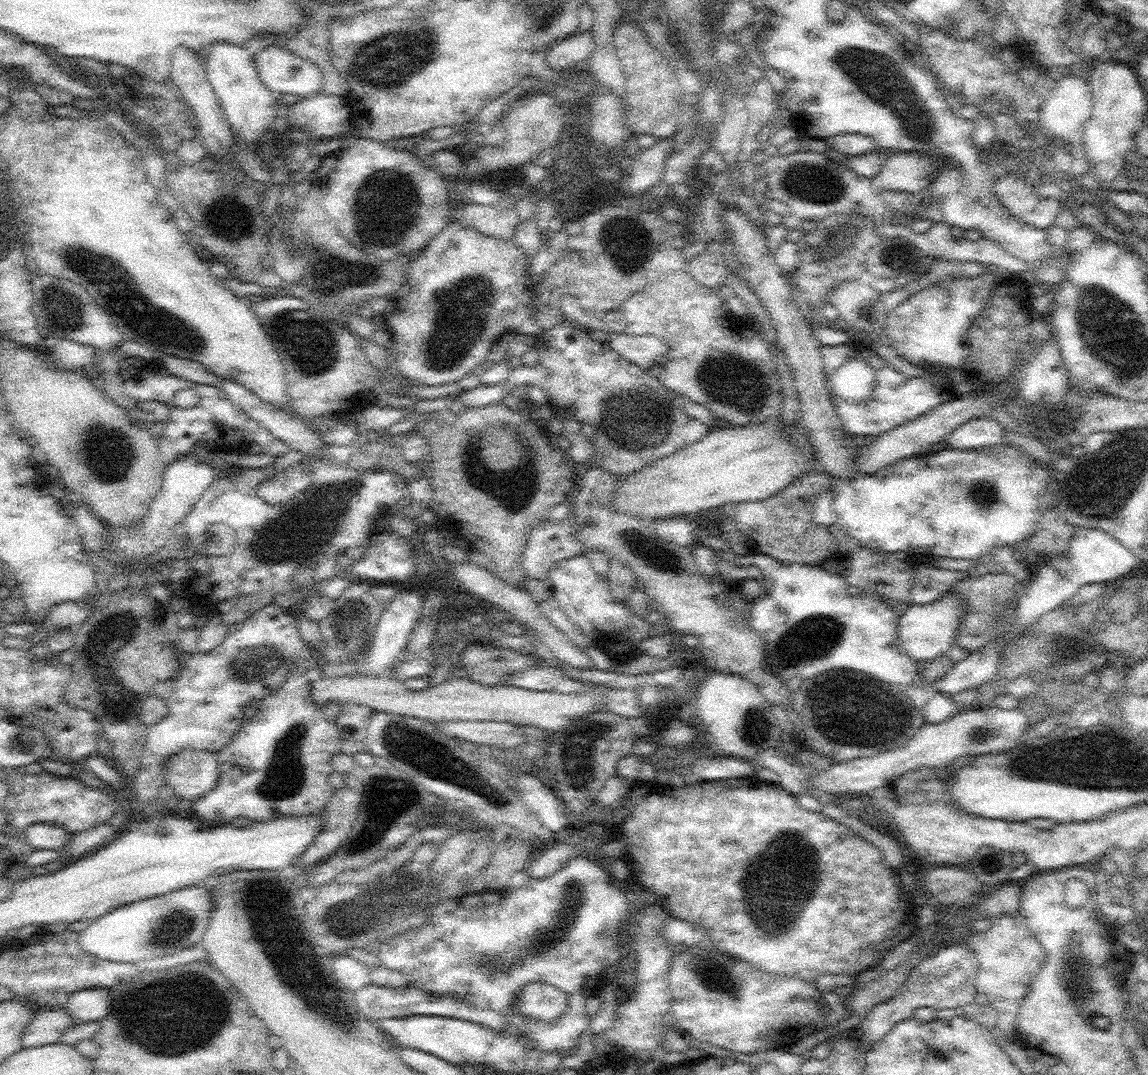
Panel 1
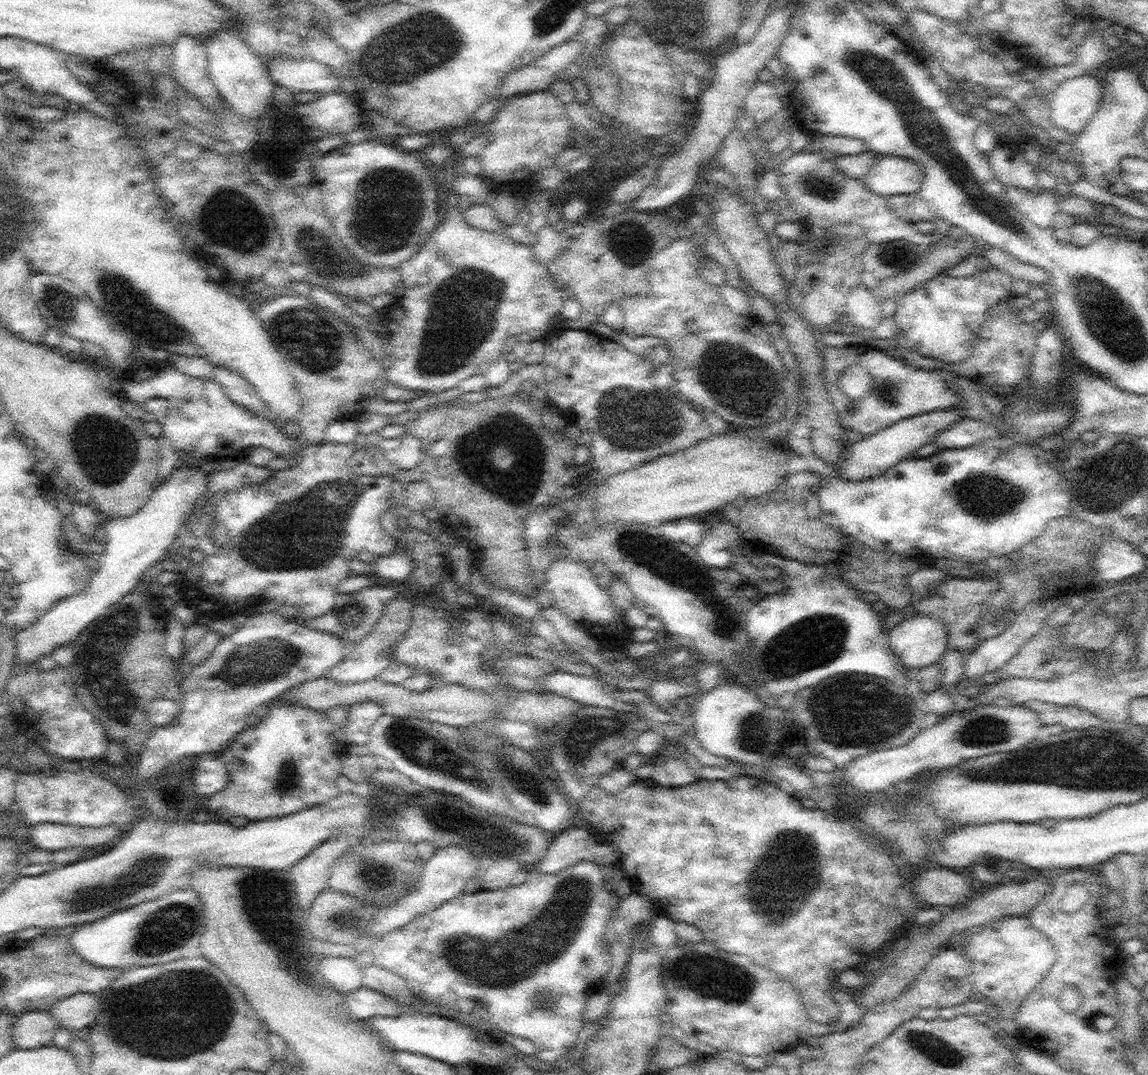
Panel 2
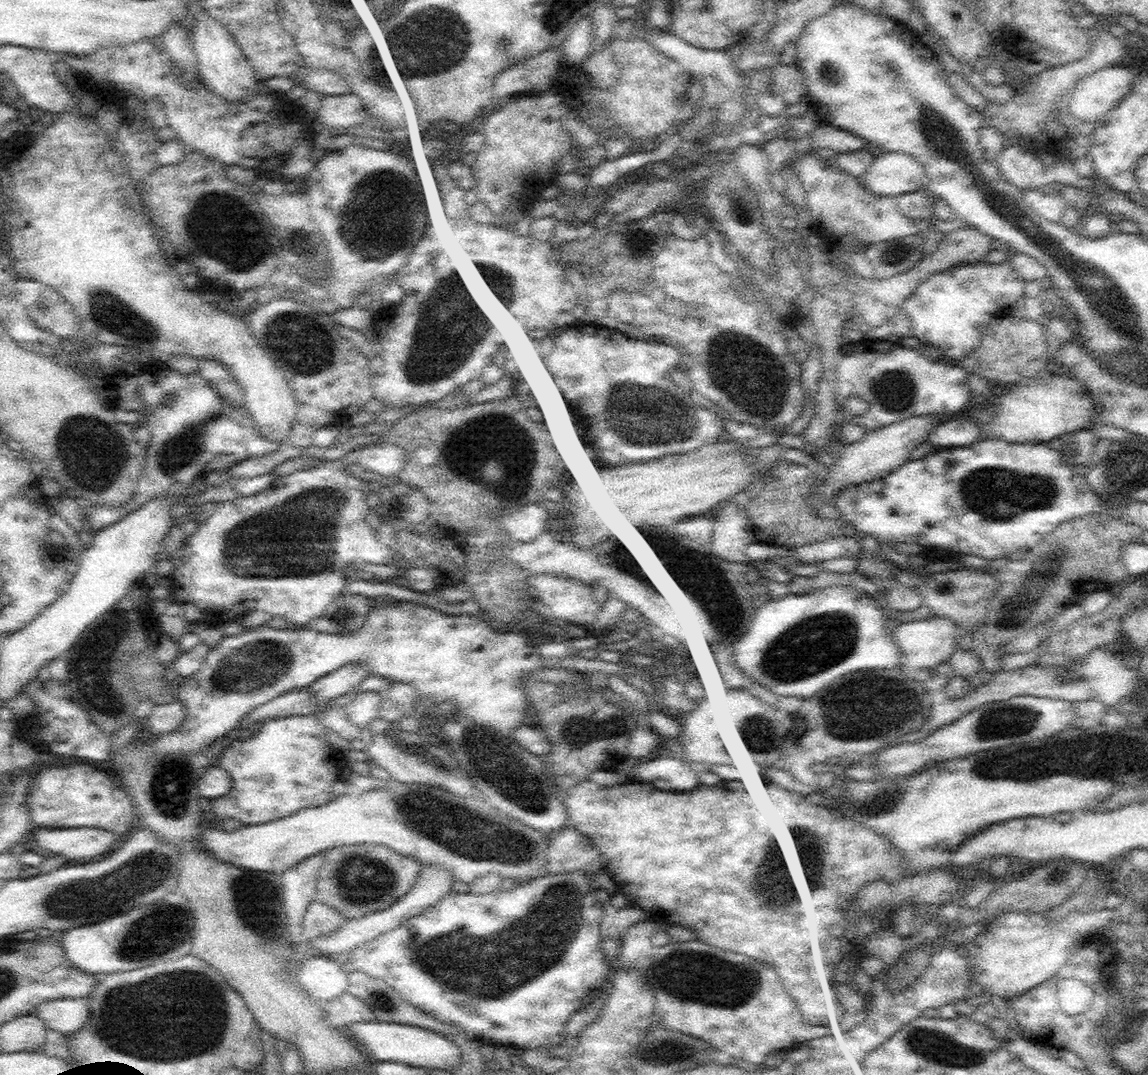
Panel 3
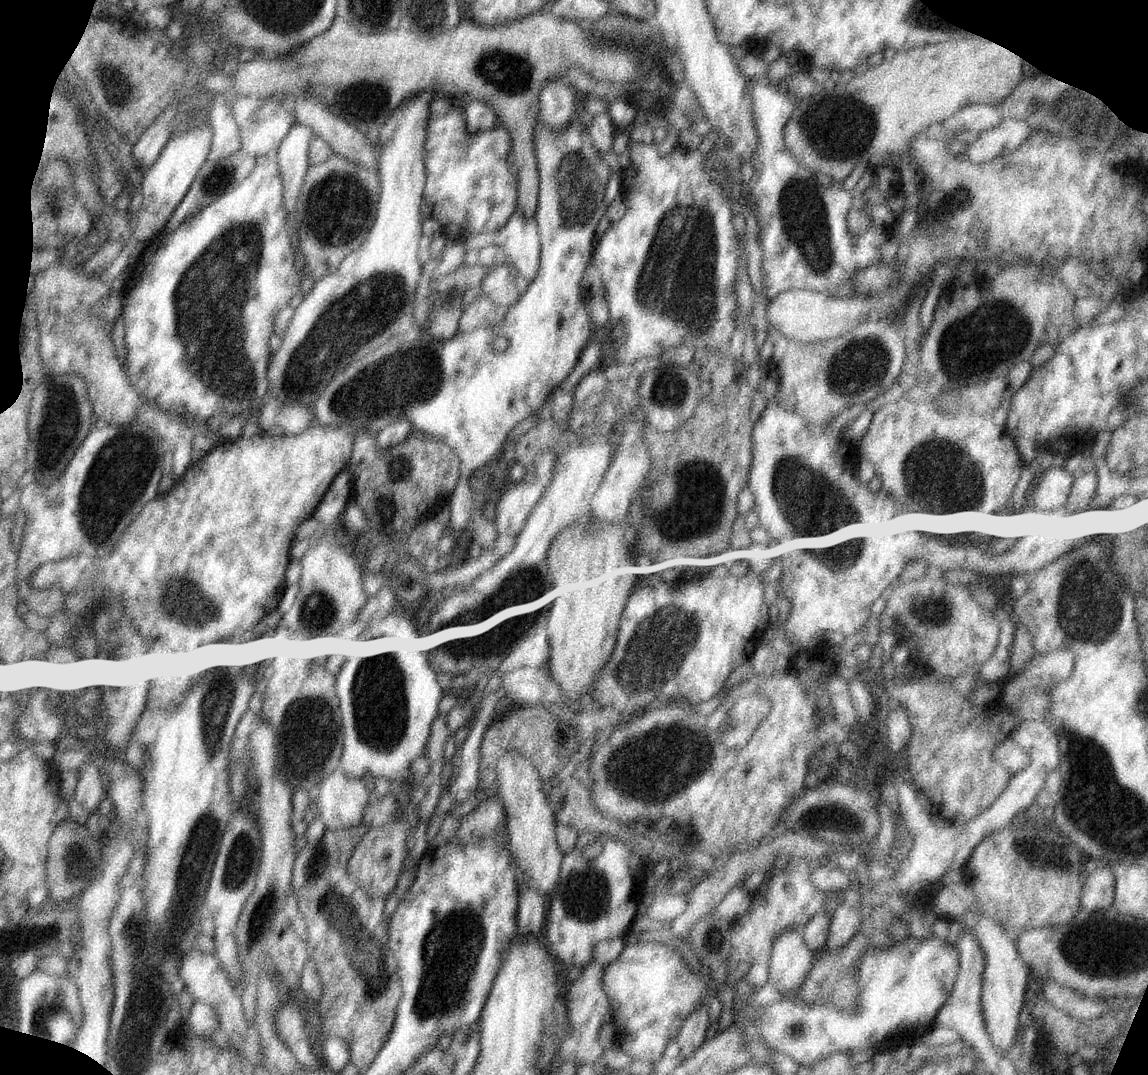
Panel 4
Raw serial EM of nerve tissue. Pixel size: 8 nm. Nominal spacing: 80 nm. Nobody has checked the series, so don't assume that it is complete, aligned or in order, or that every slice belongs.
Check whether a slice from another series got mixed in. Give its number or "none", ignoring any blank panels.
none

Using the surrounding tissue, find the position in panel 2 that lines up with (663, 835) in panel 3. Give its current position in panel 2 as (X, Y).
(668, 832)

